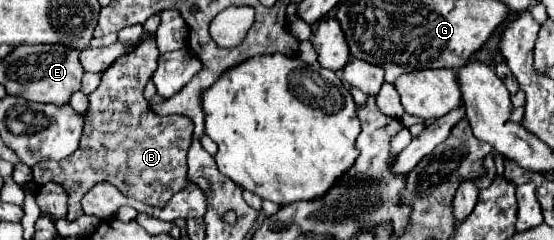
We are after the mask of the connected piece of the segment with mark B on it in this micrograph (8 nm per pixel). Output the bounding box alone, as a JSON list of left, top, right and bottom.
[33,36,193,220]

